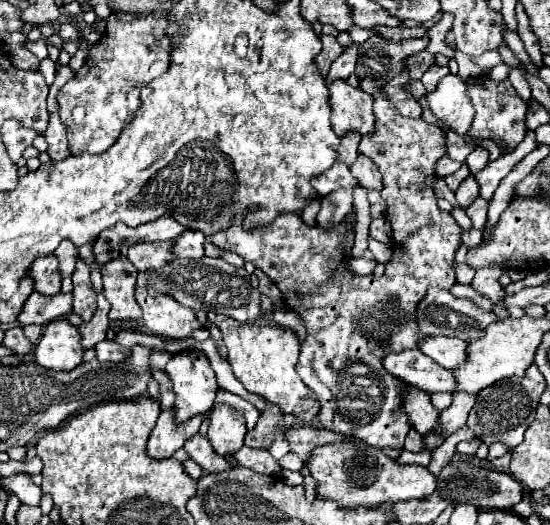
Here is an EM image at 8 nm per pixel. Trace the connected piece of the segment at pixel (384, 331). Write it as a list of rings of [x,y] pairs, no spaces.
[[[377,95],[373,101],[373,111],[377,117],[375,135],[363,137],[359,143],[359,153],[367,155],[379,173],[383,175],[383,199],[387,203],[387,219],[391,221],[393,239],[391,249],[393,257],[385,265],[385,273],[381,277],[375,275],[351,275],[347,261],[352,258],[351,249],[354,244],[353,228],[356,216],[351,212],[335,229],[324,231],[317,225],[309,227],[303,223],[301,215],[279,215],[271,227],[253,227],[245,229],[239,219],[243,213],[235,215],[231,225],[223,231],[211,235],[211,243],[223,251],[231,251],[241,255],[245,261],[251,261],[257,269],[261,269],[283,293],[285,305],[295,311],[307,329],[307,337],[301,343],[301,355],[297,363],[297,373],[303,383],[315,391],[321,401],[319,411],[319,427],[327,431],[335,431],[347,437],[355,437],[373,447],[393,447],[401,449],[403,441],[411,429],[409,417],[403,409],[403,393],[407,383],[395,379],[383,367],[383,355],[387,351],[403,351],[411,347],[419,347],[419,339],[425,339],[415,325],[415,307],[419,299],[427,295],[429,287],[451,289],[455,279],[455,251],[461,245],[463,229],[457,221],[437,207],[437,197],[433,193],[435,181],[435,163],[445,155],[445,131],[427,125],[423,119],[407,119],[399,115],[399,111],[389,103],[387,95]]]

